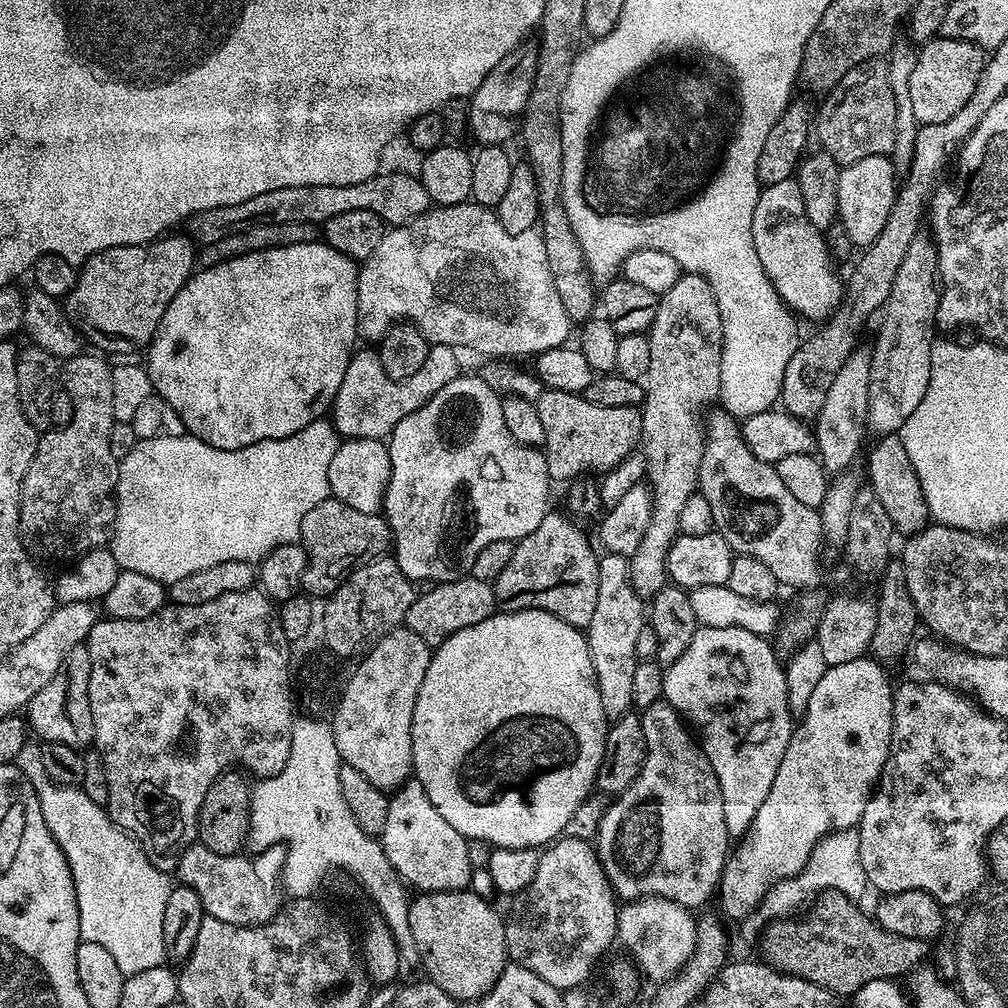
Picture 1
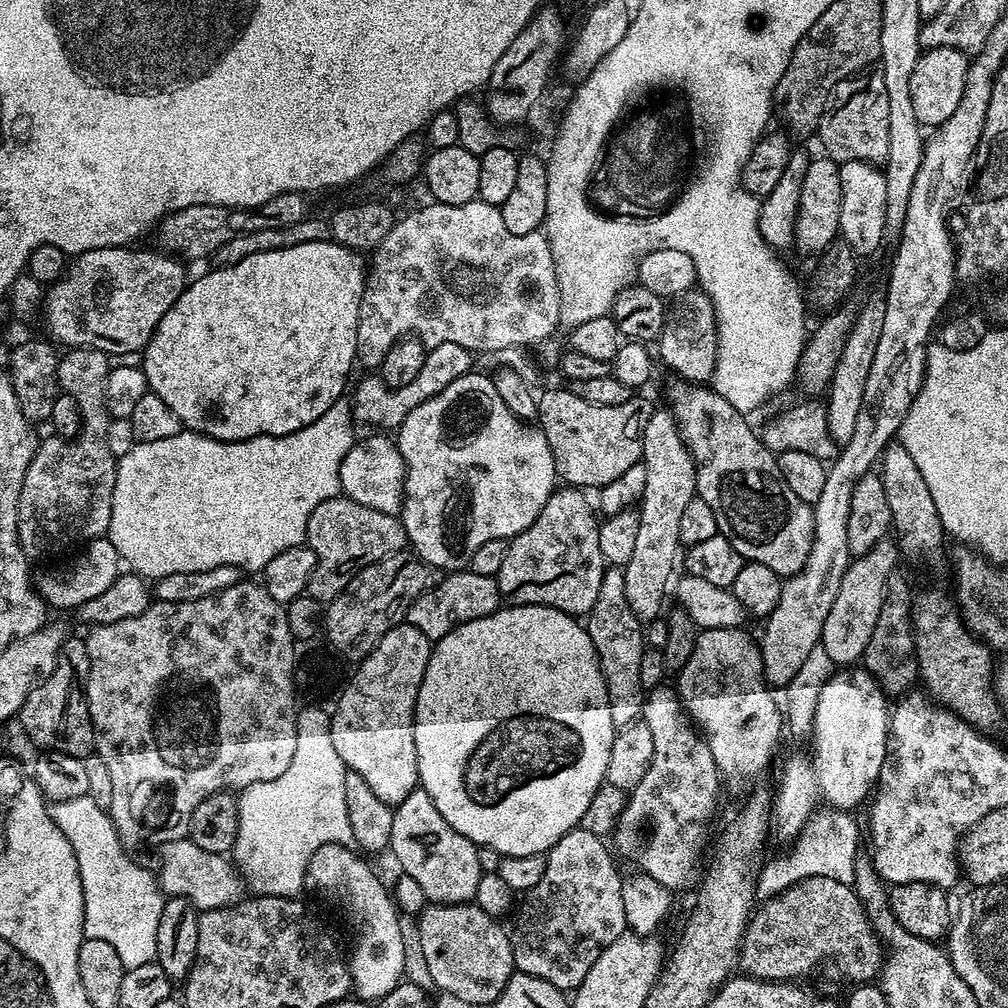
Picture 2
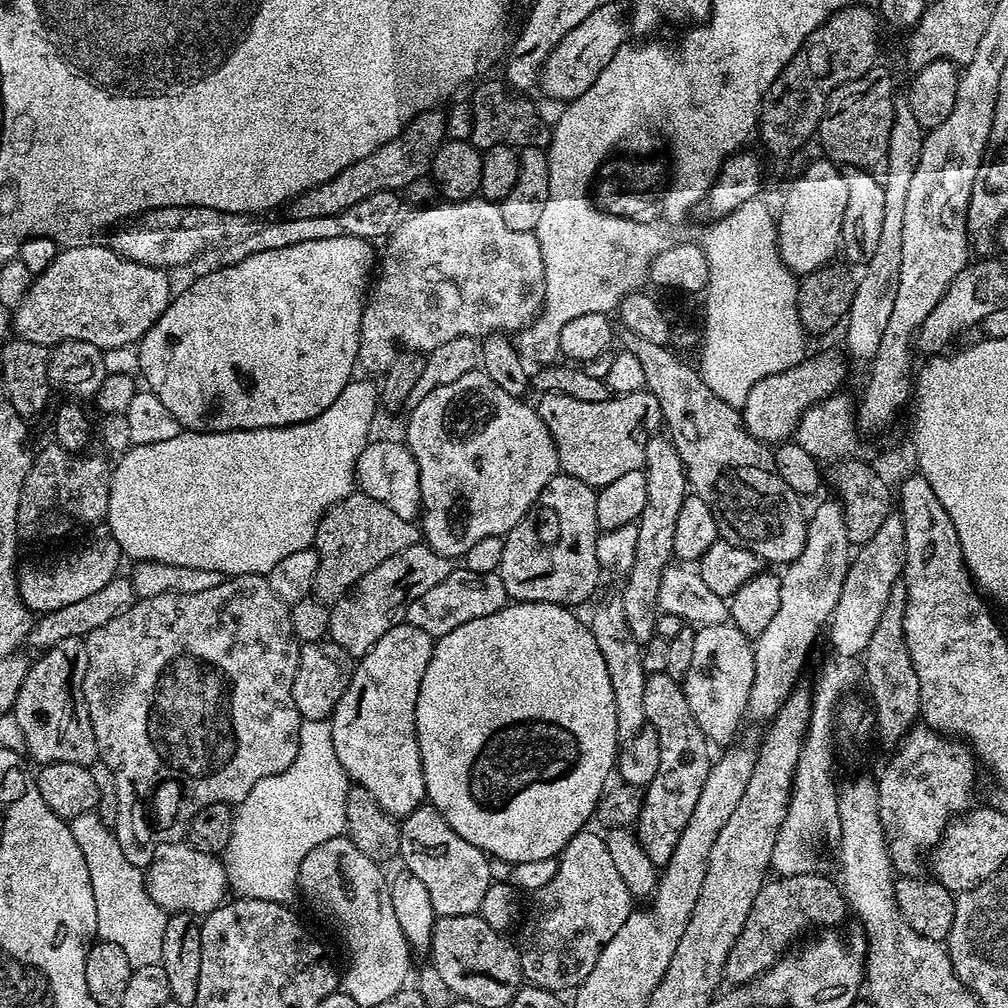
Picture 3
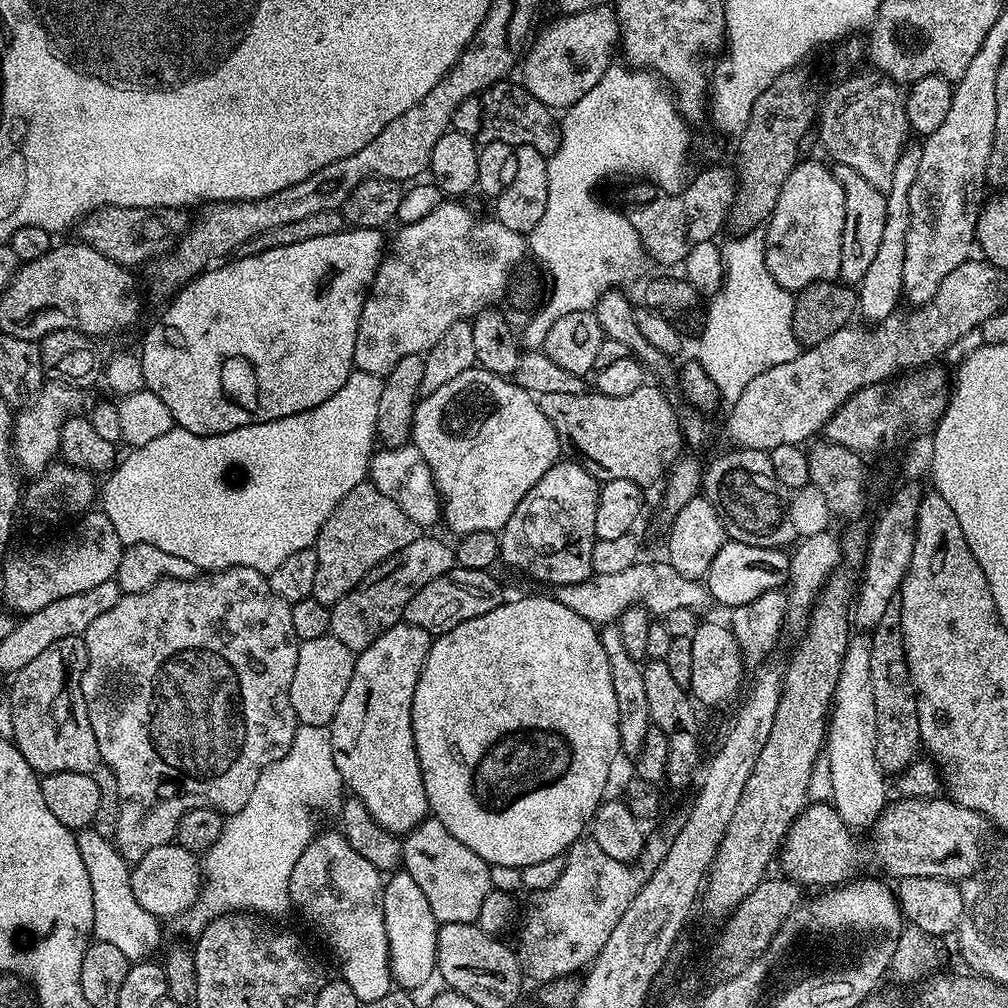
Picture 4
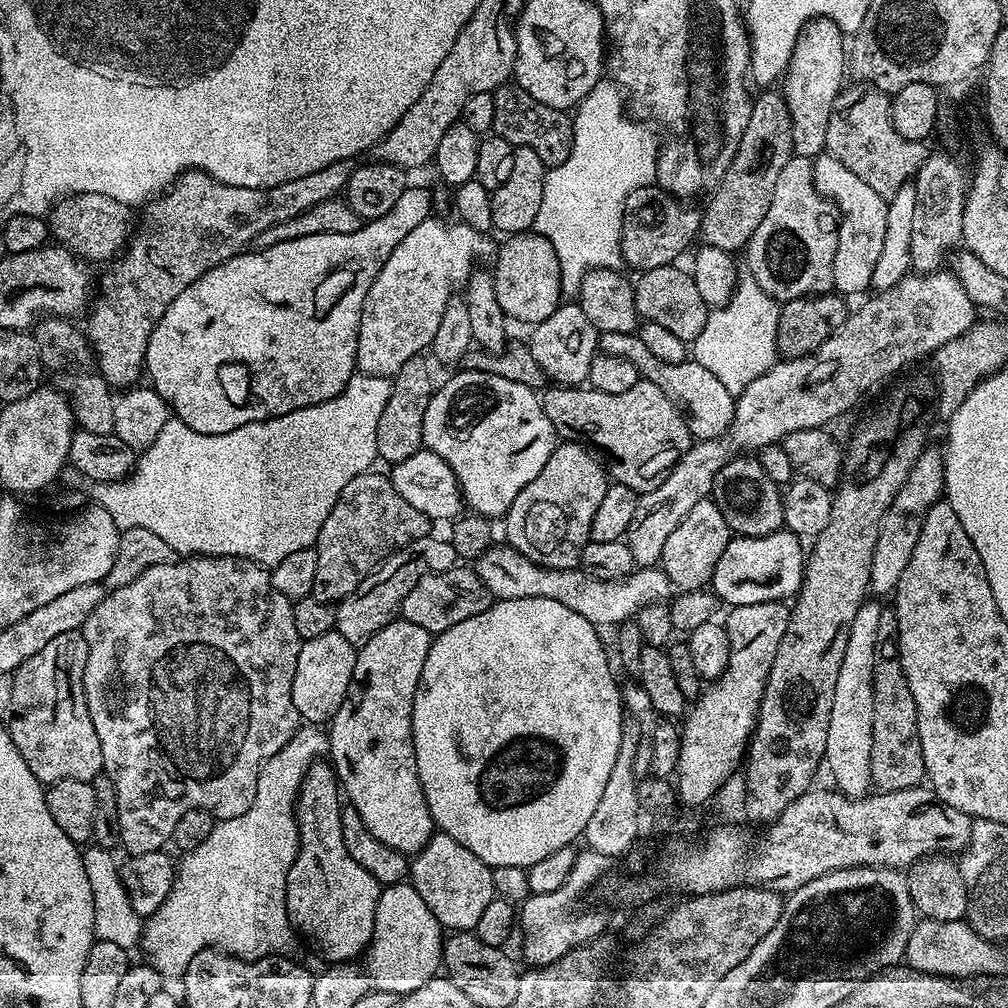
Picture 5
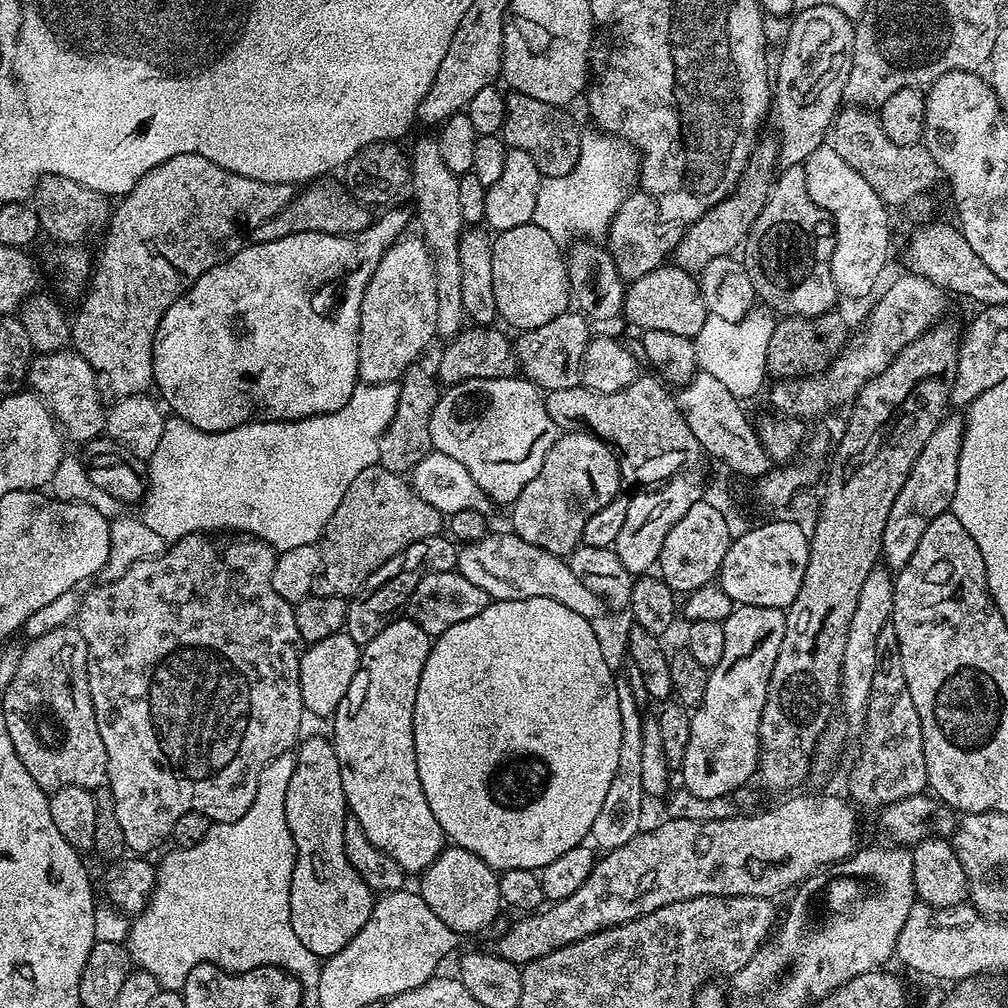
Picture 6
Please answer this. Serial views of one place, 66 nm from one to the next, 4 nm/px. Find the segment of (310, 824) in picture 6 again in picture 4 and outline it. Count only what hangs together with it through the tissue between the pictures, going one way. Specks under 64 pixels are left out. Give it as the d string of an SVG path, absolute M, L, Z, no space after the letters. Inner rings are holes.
M322 832L313 835L306 850L302 850L302 858L298 858L298 863L294 865L294 874L290 874L291 907L304 915L306 923L316 927L317 934L328 943L333 958L340 966L342 980L353 990L359 1003L367 1004L384 997L394 986L383 914L386 880L378 869L362 858L362 854L358 854L358 850L354 850L354 846L350 846L350 842L346 842L343 832Z

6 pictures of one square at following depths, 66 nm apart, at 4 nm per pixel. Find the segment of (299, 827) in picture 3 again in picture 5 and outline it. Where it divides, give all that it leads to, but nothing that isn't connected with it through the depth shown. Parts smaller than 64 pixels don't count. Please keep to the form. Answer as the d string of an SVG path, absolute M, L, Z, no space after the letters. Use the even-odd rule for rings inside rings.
M301 726L297 728L290 738L290 742L286 742L286 746L282 746L282 750L278 750L278 754L274 754L274 758L270 758L262 766L262 770L258 774L258 794L254 794L254 802L250 806L250 810L246 810L246 814L242 814L238 818L216 820L209 836L206 838L206 842L202 842L202 846L198 846L192 852L183 853L182 859L184 861L179 861L178 875L175 877L169 896L165 898L161 908L156 913L147 917L142 928L143 959L151 964L154 970L158 970L161 976L165 978L171 978L171 976L183 977L186 966L190 966L190 958L194 958L194 954L198 954L207 948L227 952L228 955L236 956L240 960L265 960L267 956L278 956L289 951L287 948L292 944L294 929L292 923L288 921L288 911L286 910L286 878L290 874L290 866L294 862L296 852L300 849L300 835L296 825L296 795L300 792L300 783L304 781L308 767L317 763L327 753L327 750L328 738L323 727Z

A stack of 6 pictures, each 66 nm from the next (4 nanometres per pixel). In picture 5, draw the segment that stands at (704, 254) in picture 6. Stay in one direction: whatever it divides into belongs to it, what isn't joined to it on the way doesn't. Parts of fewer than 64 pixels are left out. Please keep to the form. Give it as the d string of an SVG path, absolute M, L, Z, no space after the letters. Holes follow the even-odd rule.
M764 90L761 96L757 95L752 104L750 122L746 124L746 130L742 134L742 142L734 156L734 162L724 171L724 178L718 187L711 193L708 205L703 205L700 220L700 236L703 243L710 248L726 250L733 254L747 249L754 230L766 218L766 210L770 210L770 198L774 198L774 186L778 186L778 174L782 174L782 166L792 157L791 144L791 116L790 110L783 95L776 90Z

